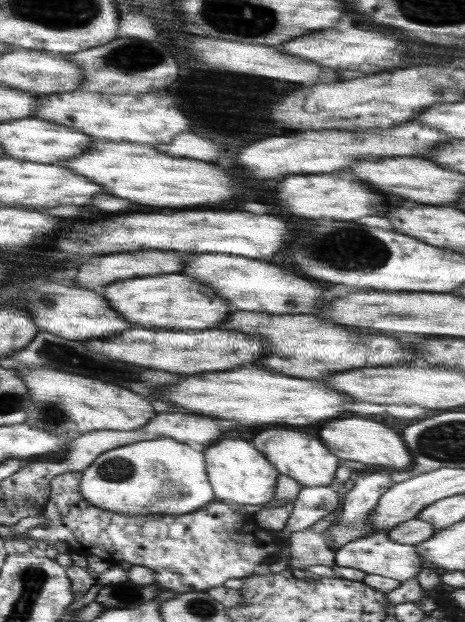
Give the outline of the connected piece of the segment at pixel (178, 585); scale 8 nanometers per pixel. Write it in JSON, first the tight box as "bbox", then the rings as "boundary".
{"bbox":[23,471,282,593],"boundary":[[[81,471],[66,472],[51,479],[50,498],[41,513],[47,523],[27,526],[23,537],[44,547],[58,541],[66,543],[70,553],[98,555],[110,566],[122,561],[146,566],[156,573],[154,583],[178,593],[200,591],[206,585],[212,590],[223,586],[227,579],[246,578],[258,564],[272,564],[279,557],[282,539],[275,531],[260,528],[254,515],[242,513],[244,505],[210,503],[210,507],[194,511],[194,515],[120,515],[86,502],[78,490],[80,479]]]}

